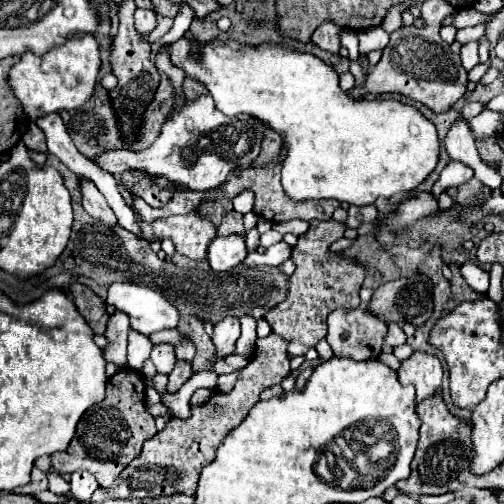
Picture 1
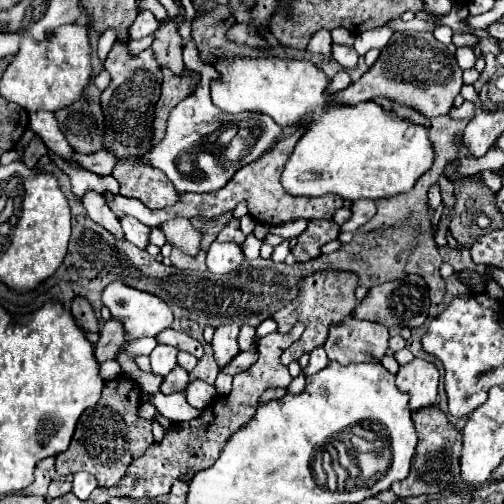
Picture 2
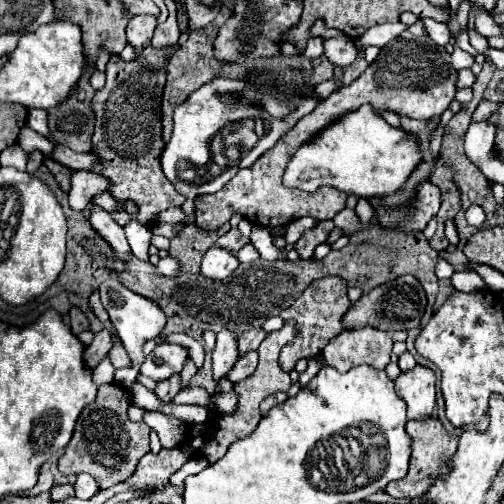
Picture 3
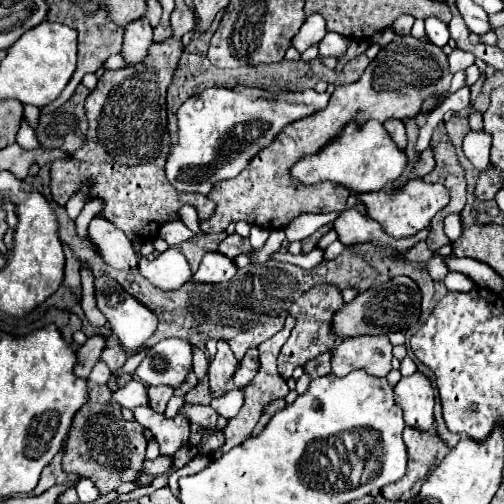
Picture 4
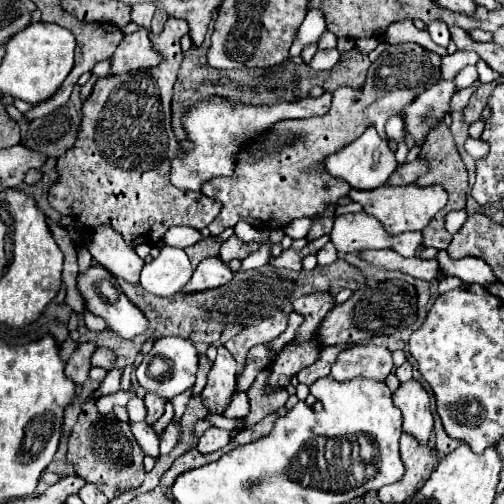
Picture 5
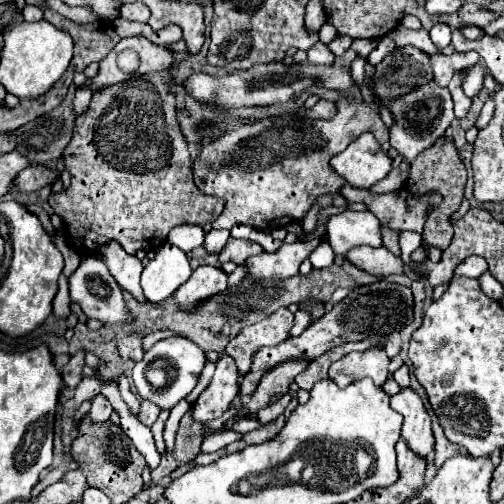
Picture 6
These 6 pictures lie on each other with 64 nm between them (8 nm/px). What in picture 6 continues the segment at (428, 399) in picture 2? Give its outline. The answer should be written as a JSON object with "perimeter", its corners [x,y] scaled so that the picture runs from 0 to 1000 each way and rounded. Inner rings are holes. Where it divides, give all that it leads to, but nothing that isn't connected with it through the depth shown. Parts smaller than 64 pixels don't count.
{"perimeter":[[[806,770],[774,790],[774,806],[802,825],[798,869],[806,873],[810,889],[825,905],[853,917],[861,909],[861,865],[837,790],[821,774]]]}

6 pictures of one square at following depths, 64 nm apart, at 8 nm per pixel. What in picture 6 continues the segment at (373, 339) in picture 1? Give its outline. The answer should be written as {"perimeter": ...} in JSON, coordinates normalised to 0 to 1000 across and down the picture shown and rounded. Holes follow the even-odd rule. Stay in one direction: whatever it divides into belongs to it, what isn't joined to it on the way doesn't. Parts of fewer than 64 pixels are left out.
{"perimeter":[[[734,690],[722,698],[694,698],[655,726],[655,754],[671,766],[690,766],[718,750],[738,750],[746,766],[758,766],[770,750],[770,706],[762,694]]]}

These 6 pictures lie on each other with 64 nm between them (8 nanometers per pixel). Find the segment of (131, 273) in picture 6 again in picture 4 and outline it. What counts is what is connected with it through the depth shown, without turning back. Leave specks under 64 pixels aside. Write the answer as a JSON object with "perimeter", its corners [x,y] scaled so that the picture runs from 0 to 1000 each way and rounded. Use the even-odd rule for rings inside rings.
{"perimeter":[[[187,433],[175,452],[175,472],[183,476],[190,500],[206,508],[206,520],[230,536],[270,536],[274,508],[262,492],[262,480],[238,460],[226,444],[206,433]]]}

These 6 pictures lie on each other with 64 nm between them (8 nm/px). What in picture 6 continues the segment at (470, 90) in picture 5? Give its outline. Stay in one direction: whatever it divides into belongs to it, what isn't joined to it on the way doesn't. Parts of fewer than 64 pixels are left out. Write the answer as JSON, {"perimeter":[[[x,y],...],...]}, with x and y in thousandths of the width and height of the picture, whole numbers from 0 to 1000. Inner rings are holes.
{"perimeter":[[[942,127],[919,135],[915,141],[933,141],[931,147],[921,151],[921,159],[917,159],[917,179],[929,190],[944,190],[956,179],[956,167],[960,167],[960,133],[954,127]]]}

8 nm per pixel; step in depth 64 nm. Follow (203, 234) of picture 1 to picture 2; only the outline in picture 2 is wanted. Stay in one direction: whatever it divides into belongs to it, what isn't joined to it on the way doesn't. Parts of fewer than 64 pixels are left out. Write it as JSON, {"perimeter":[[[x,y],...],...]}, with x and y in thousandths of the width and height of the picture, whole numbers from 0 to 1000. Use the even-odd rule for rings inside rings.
{"perimeter":[[[345,433],[329,444],[321,444],[321,460],[329,464],[333,480],[349,492],[357,492],[369,504],[389,504],[397,496],[397,472],[401,464],[381,452],[377,437],[369,433]]]}

